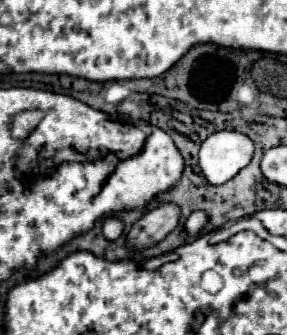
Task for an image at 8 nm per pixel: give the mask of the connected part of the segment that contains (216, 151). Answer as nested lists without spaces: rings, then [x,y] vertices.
[[[235,130],[211,134],[199,150],[199,166],[209,184],[225,184],[237,176],[253,158],[253,142]]]

